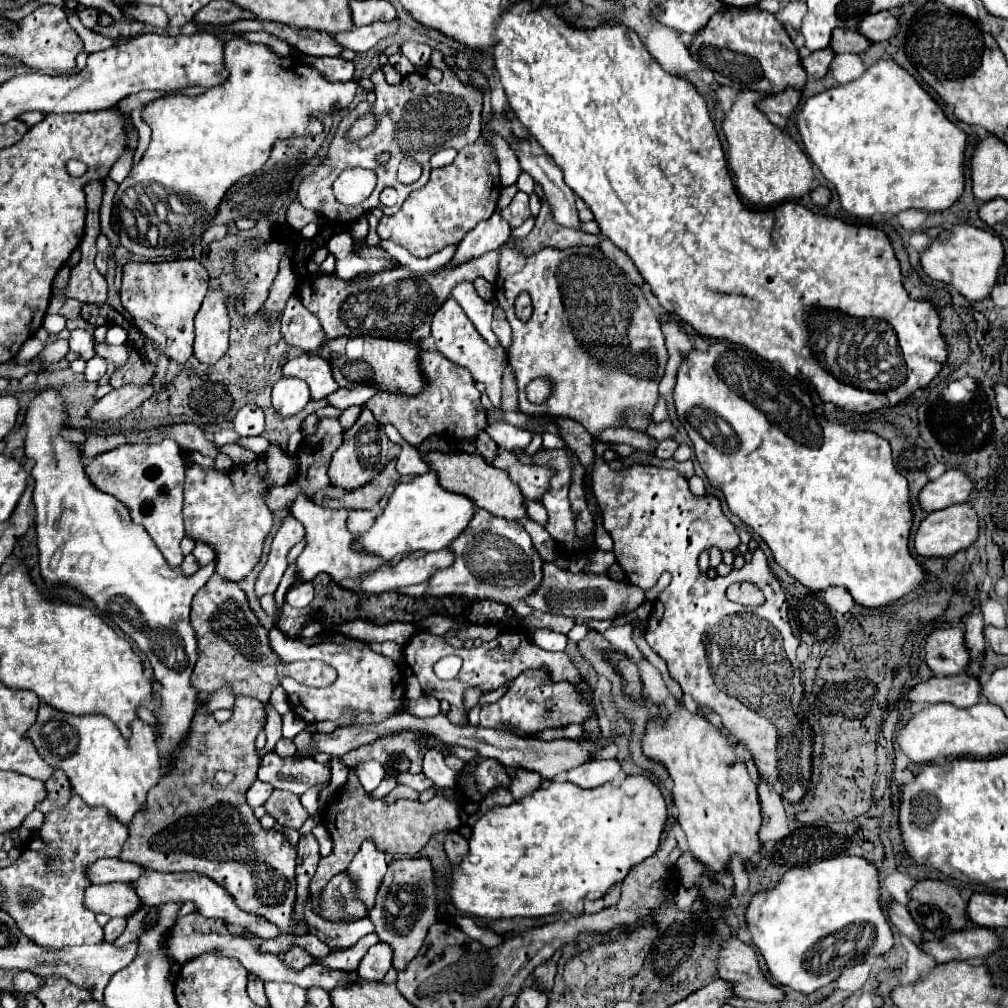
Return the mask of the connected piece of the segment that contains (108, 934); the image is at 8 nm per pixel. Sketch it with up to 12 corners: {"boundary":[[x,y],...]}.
{"boundary":[[111,918],[103,927],[105,943],[113,943],[125,929],[125,919]]}

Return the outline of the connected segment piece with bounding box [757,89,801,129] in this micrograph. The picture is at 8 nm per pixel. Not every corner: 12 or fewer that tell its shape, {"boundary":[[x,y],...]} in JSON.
{"boundary":[[783,89],[757,101],[771,123],[785,129],[801,93]]}

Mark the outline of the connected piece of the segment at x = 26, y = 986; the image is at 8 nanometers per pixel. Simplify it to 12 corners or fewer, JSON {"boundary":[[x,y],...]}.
{"boundary":[[21,971],[13,991],[19,995],[35,993],[41,977]]}

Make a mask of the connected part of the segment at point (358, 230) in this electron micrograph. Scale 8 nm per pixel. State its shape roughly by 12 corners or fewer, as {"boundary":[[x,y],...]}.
{"boundary":[[365,216],[352,223],[350,235],[363,242],[369,231]]}

